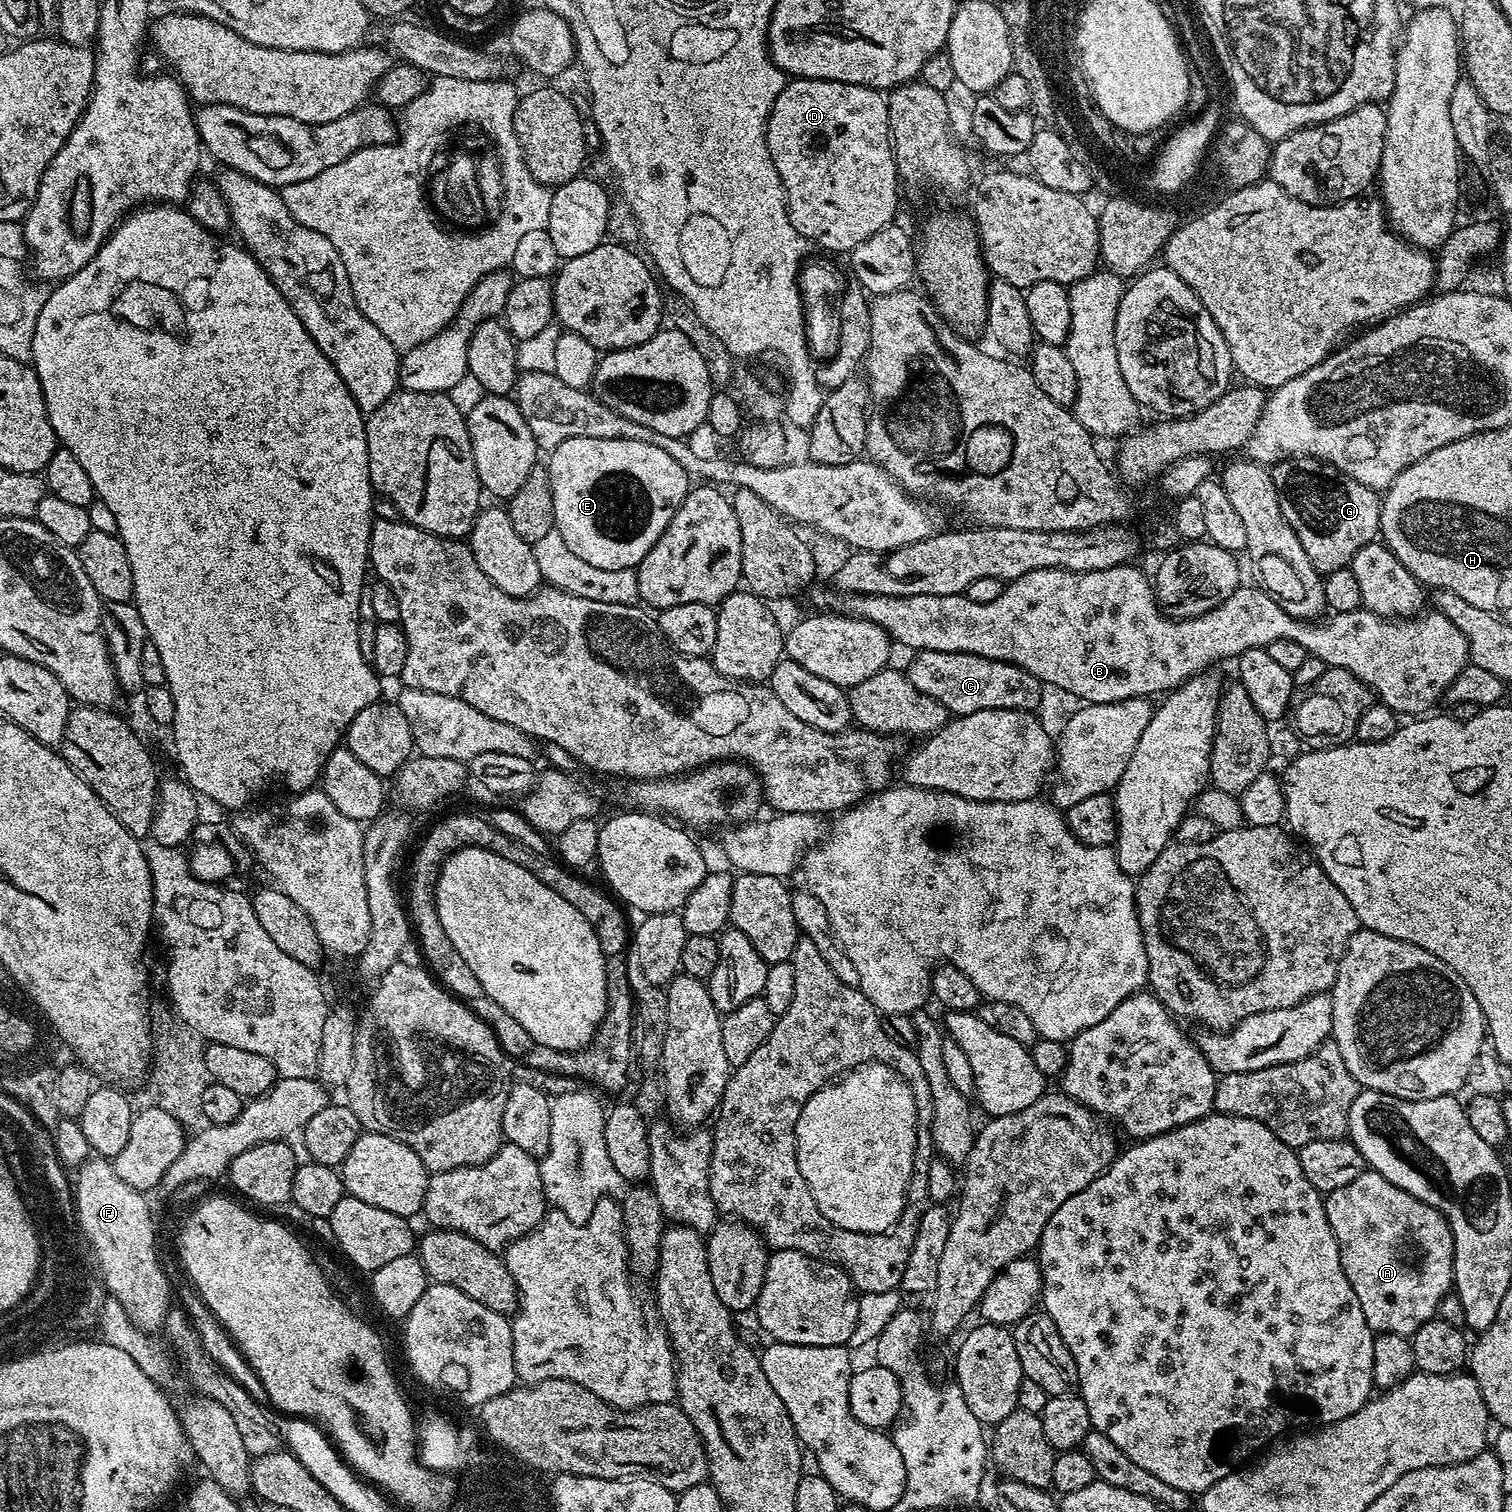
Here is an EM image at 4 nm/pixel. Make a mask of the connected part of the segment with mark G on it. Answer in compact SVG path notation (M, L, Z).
M1292 456L1271 465L1274 490L1278 490L1278 506L1286 514L1286 522L1298 534L1306 558L1317 572L1327 574L1351 565L1354 554L1362 546L1373 543L1381 531L1381 497L1377 489L1362 486L1362 482L1345 482L1338 469L1313 456Z

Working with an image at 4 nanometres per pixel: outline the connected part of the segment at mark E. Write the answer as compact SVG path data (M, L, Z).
M568 438L553 449L547 458L549 458L546 461L546 467L550 474L550 490L554 494L555 529L574 554L578 554L583 561L590 562L591 565L603 570L635 569L639 566L642 558L646 558L646 554L654 546L654 542L658 542L658 538L666 530L666 526L670 526L670 518L674 518L678 506L682 506L682 502L690 490L686 470L682 470L678 462L670 458L670 455L666 454L661 447L650 446L647 442L623 440L622 438Z

